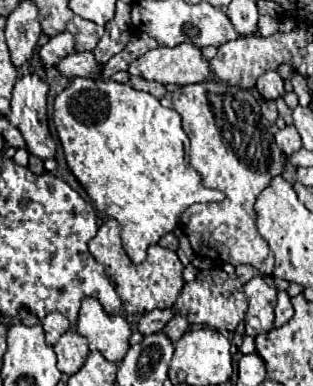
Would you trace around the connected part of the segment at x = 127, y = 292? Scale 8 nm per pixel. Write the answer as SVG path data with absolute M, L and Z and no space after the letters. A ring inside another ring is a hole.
M108 220L98 228L98 234L88 242L90 254L106 268L106 274L114 280L114 286L124 300L124 310L126 314L148 314L154 308L166 310L172 308L182 286L182 262L178 260L176 252L162 248L158 244L150 246L150 252L142 264L132 264L130 258L126 256L120 240L120 224L116 220Z

